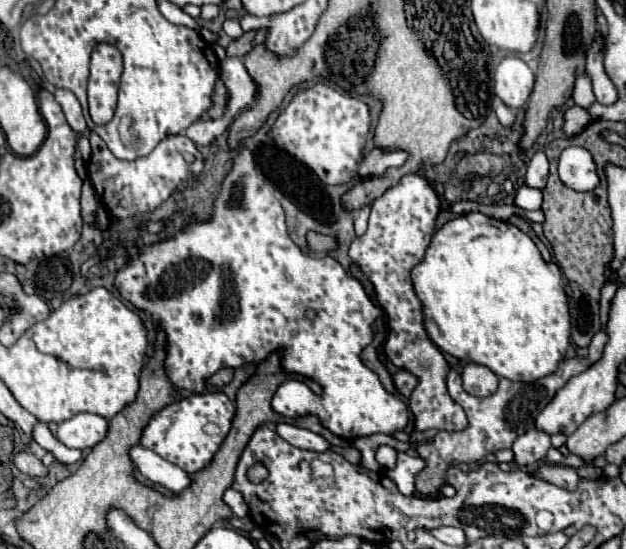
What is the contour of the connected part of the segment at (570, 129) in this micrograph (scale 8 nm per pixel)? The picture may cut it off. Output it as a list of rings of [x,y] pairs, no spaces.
[[[574,105],[574,107],[568,107],[568,109],[564,111],[562,131],[564,131],[566,137],[574,137],[574,135],[580,135],[580,133],[586,129],[588,123],[592,123],[590,113],[588,113],[586,109]]]

